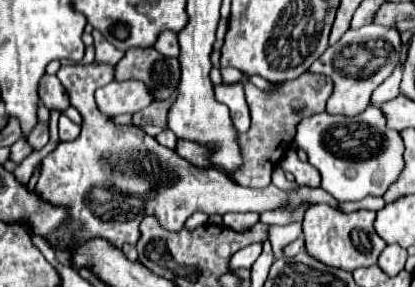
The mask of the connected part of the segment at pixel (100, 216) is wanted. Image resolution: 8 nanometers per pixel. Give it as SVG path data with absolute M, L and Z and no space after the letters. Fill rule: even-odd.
M70 64L70 66L62 66L58 70L58 78L62 82L62 86L66 88L68 96L70 96L70 104L82 114L84 122L82 122L82 132L76 140L72 142L60 142L44 160L42 160L42 172L40 172L40 180L36 184L36 194L48 202L48 204L54 204L54 206L60 206L60 208L66 208L68 210L68 220L66 220L66 226L72 234L72 244L70 246L56 246L54 252L56 252L56 260L72 270L74 264L72 264L72 254L74 254L74 246L80 246L88 240L94 240L94 238L104 238L108 240L112 246L116 248L122 248L126 242L128 244L136 244L138 238L140 238L140 222L146 218L146 216L156 216L160 226L164 230L170 230L170 232L178 232L182 230L184 222L194 214L194 212L204 212L204 214L226 214L226 212L264 212L264 210L270 210L270 208L276 208L276 206L282 206L282 204L298 204L298 202L312 202L312 204L320 204L320 202L326 202L330 206L336 208L336 200L326 194L326 190L322 188L298 188L296 192L292 194L286 194L282 190L278 190L274 184L262 188L262 190L254 190L254 188L244 188L236 182L232 182L228 176L224 176L222 172L218 170L210 170L210 168L196 168L192 166L190 162L184 162L174 150L170 148L164 148L160 146L152 136L146 136L134 128L134 126L116 126L112 122L108 122L108 118L104 114L100 114L100 110L96 108L96 102L94 102L94 92L96 88L112 82L112 72L114 72L114 66L108 66L108 64ZM142 158L154 158L158 160L160 164L160 172L162 172L162 178L156 178L154 174L148 174L146 170L142 170Z

